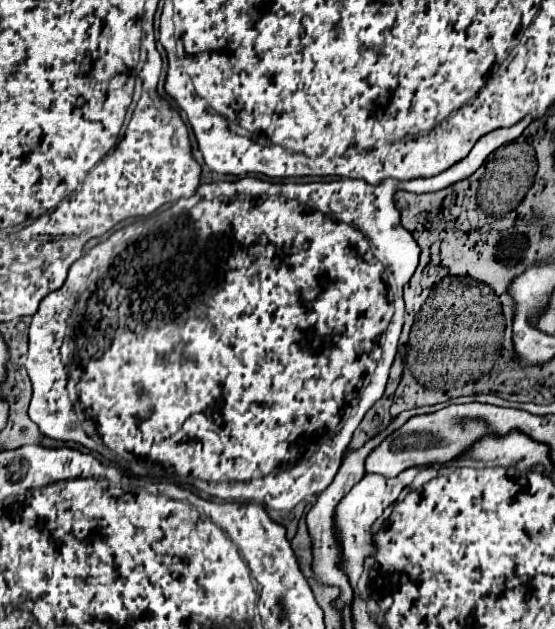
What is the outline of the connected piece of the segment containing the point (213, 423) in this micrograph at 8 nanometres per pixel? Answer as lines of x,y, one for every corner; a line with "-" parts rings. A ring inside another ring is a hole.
526,117
522,123
514,127
490,131
490,135
484,135
482,139
478,139
478,143
472,147
470,155
462,159
462,163
454,163
450,171
444,171
430,179
413,179
407,182
386,179
380,185
362,183
360,179
320,181
320,183
306,183
306,185
268,183
254,177
244,177
238,181
218,181
218,183
200,185
192,197
180,199
172,207
152,217
140,217
134,223
114,231
106,241
92,247
70,267
68,279
64,281
64,285
58,291
50,293
40,303
40,309
32,315
30,351
26,361
26,369
34,389
28,408
30,419
40,427
40,433
46,437
52,437
58,441
82,443
84,447
98,451
106,459
110,449
112,455
118,459
118,467
122,465
134,475
146,477
154,483
168,481
176,485
192,485
188,489
196,489
198,495
202,497
260,503
268,509
290,511
300,501
306,501
306,497
322,493
336,477
342,455
348,443
352,441
352,435
360,425
360,421
364,419
366,411
384,394
390,368
398,352
399,337
403,327
403,321
398,322
402,319
393,319
391,323
390,319
396,311
396,301
402,299
403,287
410,281
419,264
420,247
412,239
412,235
400,225
400,212
395,208
393,199
394,191
404,190
416,194
436,192
470,177
494,149
514,141
528,127
528,123
530,123
530,117
-
352,225
358,227
360,233
352,233
-
384,269
386,269
386,281
382,279
-
62,335
68,337
66,339
70,349
68,363
80,371
80,381
76,383
76,395
78,395
76,403
70,401
66,391
68,369
60,355
60,347
64,341
-
378,343
382,353
376,363
372,353
374,353
374,347
378,347
-
300,435
306,435
310,439
314,437
312,439
314,445
292,447
292,443

